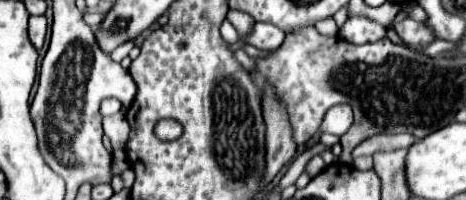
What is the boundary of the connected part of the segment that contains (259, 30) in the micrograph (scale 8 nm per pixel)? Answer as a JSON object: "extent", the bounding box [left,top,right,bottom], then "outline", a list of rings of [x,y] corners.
{"extent":[247,23,285,51],"outline":[[[255,23],[253,33],[247,37],[247,43],[259,49],[271,51],[271,49],[277,49],[283,43],[283,39],[285,39],[285,33],[279,31],[279,27],[269,25],[269,23]]]}

